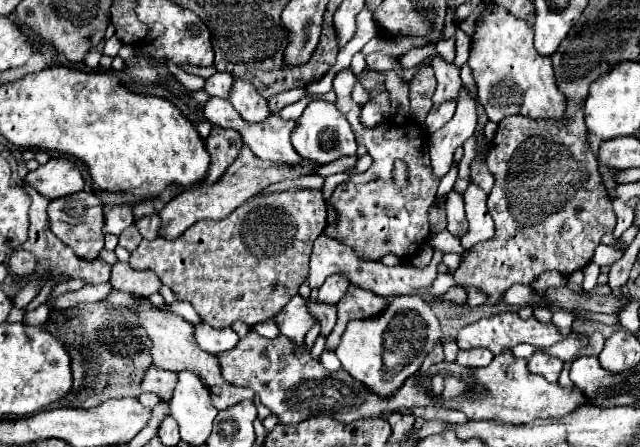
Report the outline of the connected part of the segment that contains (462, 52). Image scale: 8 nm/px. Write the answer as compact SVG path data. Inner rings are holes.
M454 16L452 20L454 20L454 26L456 26L456 36L454 36L454 38L456 38L456 60L454 60L454 62L456 62L456 66L458 66L458 68L462 68L462 66L464 66L464 62L468 60L470 36L468 36L468 34L464 34L464 32L460 30L460 26L458 26L458 22L460 22L460 20L458 20L456 16Z

